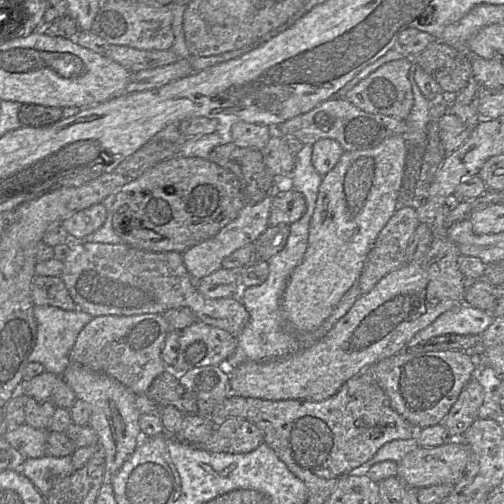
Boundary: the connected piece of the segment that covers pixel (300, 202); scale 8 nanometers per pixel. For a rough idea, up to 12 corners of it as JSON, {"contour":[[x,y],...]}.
{"contour":[[296,190],[271,197],[269,226],[291,225],[306,211]]}

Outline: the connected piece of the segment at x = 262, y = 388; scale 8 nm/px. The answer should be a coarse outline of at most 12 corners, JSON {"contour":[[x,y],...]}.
{"contour":[[434,237],[312,346],[245,362],[231,395],[321,401],[464,303]]}

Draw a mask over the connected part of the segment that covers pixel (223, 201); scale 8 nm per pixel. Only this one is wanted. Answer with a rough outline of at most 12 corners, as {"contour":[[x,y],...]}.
{"contour":[[165,159],[112,194],[122,242],[180,252],[245,206],[209,159]]}

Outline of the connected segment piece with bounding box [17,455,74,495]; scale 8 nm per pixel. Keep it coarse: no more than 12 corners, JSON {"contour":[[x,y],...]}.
{"contour":[[71,455],[26,458],[17,471],[41,495],[72,473]]}

